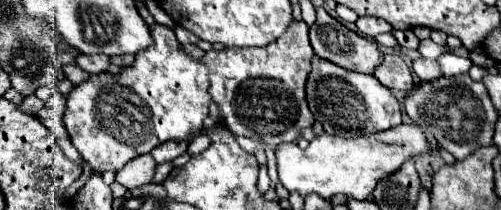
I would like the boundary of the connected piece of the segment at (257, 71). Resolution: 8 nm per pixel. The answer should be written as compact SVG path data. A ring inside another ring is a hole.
M292 20L288 30L264 48L226 48L206 52L200 62L210 70L208 90L212 102L218 106L220 122L236 136L254 138L272 146L296 140L302 128L314 124L304 94L312 56L314 50L304 20Z

